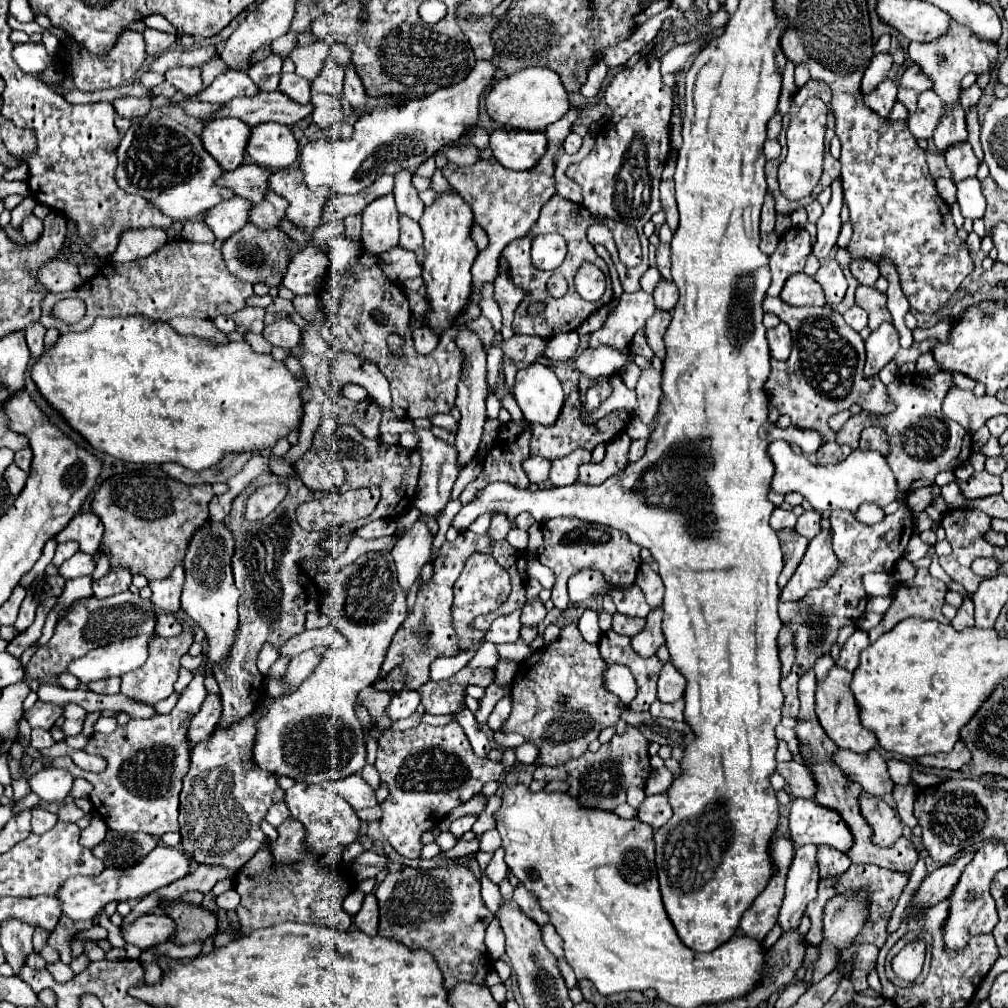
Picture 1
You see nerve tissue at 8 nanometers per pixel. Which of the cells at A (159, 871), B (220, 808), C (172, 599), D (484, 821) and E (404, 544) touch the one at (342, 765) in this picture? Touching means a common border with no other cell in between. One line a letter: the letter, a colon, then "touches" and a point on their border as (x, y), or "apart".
A: apart
B: touches (253, 744)
C: apart
D: apart
E: touches (395, 573)

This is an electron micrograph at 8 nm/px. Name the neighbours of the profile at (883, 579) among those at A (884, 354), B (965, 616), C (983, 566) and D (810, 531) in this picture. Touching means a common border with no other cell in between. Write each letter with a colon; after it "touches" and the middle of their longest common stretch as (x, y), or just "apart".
A: apart
B: apart
C: apart
D: apart

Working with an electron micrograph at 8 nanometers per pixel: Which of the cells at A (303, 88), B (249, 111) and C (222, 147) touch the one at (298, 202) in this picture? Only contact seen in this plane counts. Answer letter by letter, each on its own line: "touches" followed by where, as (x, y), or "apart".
A: apart
B: apart
C: apart

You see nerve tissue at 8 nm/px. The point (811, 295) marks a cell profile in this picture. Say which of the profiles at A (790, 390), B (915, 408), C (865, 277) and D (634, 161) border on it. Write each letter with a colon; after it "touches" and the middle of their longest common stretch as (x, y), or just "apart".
A: touches (802, 305)
B: apart
C: apart
D: apart

